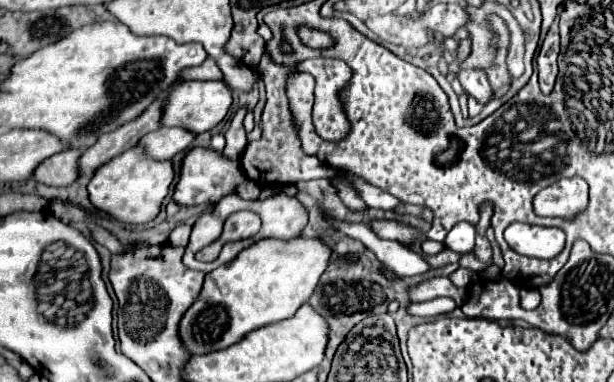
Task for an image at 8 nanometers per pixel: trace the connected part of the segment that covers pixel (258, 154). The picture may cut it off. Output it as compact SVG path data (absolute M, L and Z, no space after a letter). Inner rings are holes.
M265 51L263 59L259 61L259 71L263 75L263 83L267 89L267 105L265 105L263 117L261 117L261 125L263 125L261 139L247 143L247 147L239 159L247 179L255 181L259 187L269 187L269 185L291 185L291 183L309 181L309 179L335 177L337 171L333 167L327 167L323 161L315 159L313 155L307 155L299 143L299 133L295 131L295 119L291 119L291 109L287 105L287 95L285 95L287 75L293 69L273 63ZM255 169L259 169L263 177L255 177Z

